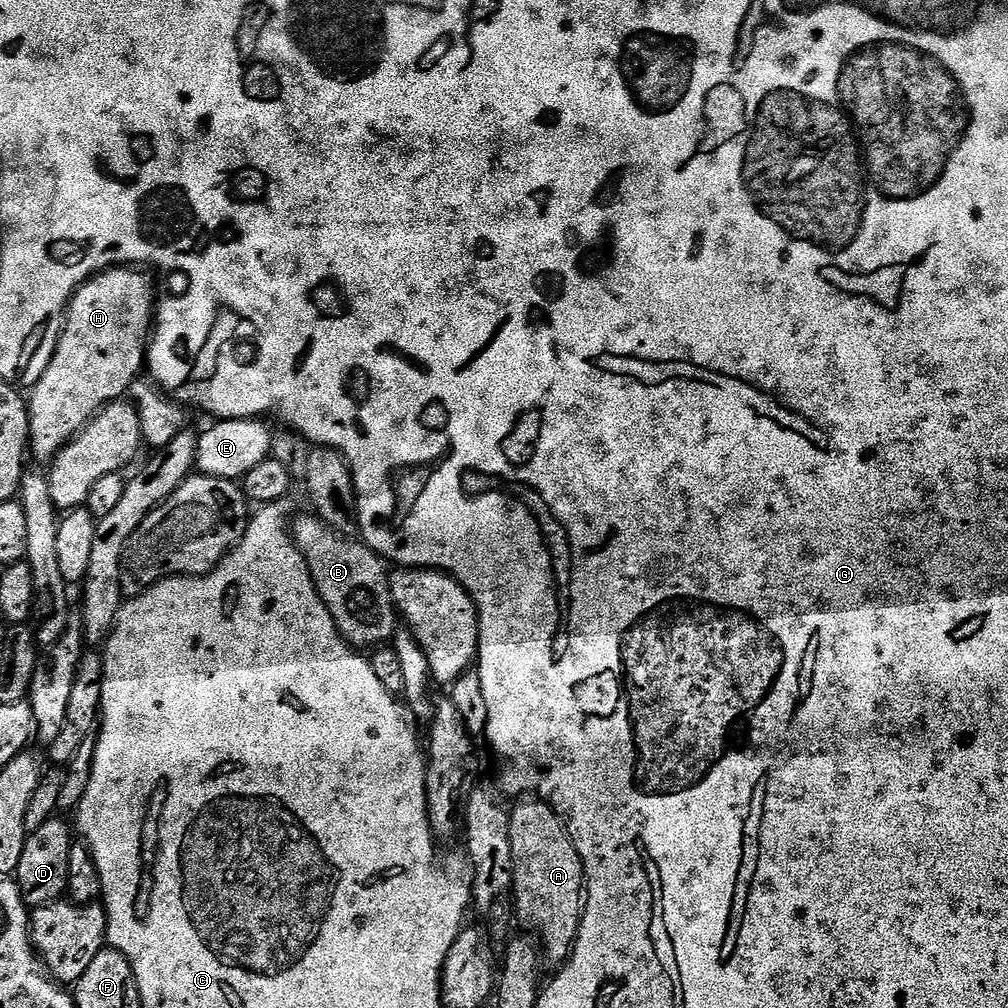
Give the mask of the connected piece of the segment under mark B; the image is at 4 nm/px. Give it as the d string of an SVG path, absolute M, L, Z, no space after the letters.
M315 514L307 515L297 515L291 521L290 531L304 555L326 610L330 610L330 618L334 618L336 628L353 649L375 650L387 645L396 634L398 613L390 594L390 572L385 561L359 539L334 531Z

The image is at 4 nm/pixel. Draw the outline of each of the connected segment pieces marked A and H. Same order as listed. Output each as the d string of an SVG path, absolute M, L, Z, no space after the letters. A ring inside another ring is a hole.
M524 798L517 808L511 809L510 818L510 850L512 851L512 887L514 897L514 912L521 916L533 933L538 935L542 945L542 956L555 966L563 965L572 955L572 945L576 942L576 935L580 929L580 919L584 917L584 897L586 895L586 881L584 879L584 863L580 861L578 850L574 846L572 836L568 833L568 826L561 820L560 815L549 806L547 800L541 798Z
M121 266L97 272L92 279L81 284L68 301L62 327L59 329L60 340L42 378L38 378L26 400L31 455L45 462L55 460L56 455L100 413L105 404L127 397L132 384L145 371L158 295L152 289L151 278L144 272L147 271L136 266Z

